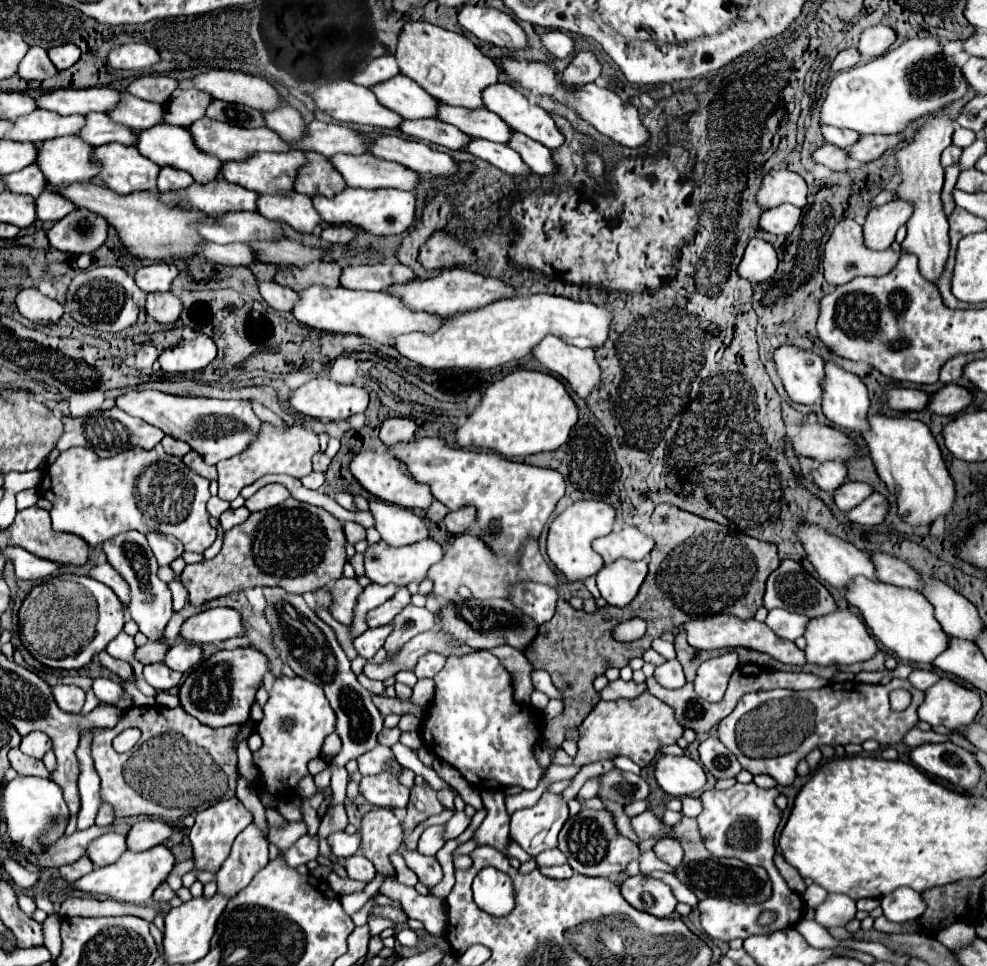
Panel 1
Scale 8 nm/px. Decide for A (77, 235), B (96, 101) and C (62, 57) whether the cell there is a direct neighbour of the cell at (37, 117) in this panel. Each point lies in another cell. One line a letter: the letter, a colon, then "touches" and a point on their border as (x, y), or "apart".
A: apart
B: touches (58, 113)
C: apart

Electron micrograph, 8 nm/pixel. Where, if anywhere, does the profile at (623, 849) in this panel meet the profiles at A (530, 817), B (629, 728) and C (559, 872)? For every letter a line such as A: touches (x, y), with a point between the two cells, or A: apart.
A: touches (560, 831)
B: apart
C: touches (570, 866)

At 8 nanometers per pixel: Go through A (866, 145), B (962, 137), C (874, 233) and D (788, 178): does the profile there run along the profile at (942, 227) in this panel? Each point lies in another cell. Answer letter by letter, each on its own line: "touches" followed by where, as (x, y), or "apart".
A: touches (896, 147)
B: touches (952, 134)
C: touches (909, 207)
D: apart

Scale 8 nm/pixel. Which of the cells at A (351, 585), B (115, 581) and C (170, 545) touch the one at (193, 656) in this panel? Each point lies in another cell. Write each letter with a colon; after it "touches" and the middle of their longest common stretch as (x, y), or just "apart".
A: apart
B: apart
C: apart

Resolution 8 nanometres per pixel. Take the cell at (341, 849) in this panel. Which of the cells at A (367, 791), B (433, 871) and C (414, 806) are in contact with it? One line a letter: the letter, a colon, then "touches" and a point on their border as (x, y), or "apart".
A: apart
B: apart
C: apart

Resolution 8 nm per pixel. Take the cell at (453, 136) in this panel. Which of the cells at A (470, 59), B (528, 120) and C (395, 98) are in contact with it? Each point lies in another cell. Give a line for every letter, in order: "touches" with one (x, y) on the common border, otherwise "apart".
A: apart
B: apart
C: touches (418, 118)

